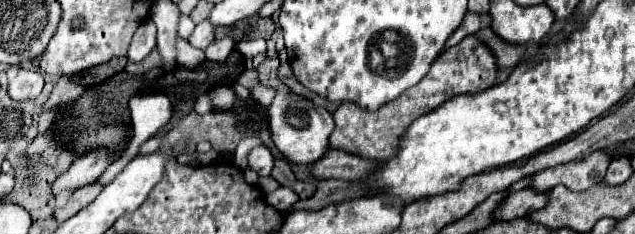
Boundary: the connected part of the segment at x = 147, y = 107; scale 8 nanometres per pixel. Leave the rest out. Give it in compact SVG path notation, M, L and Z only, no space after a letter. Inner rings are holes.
M148 94L148 96L134 96L128 104L130 108L130 120L132 120L132 130L134 136L124 150L124 154L112 162L102 176L96 180L98 184L110 184L114 176L138 154L138 146L152 138L160 128L166 126L166 122L172 116L172 104L164 94Z

